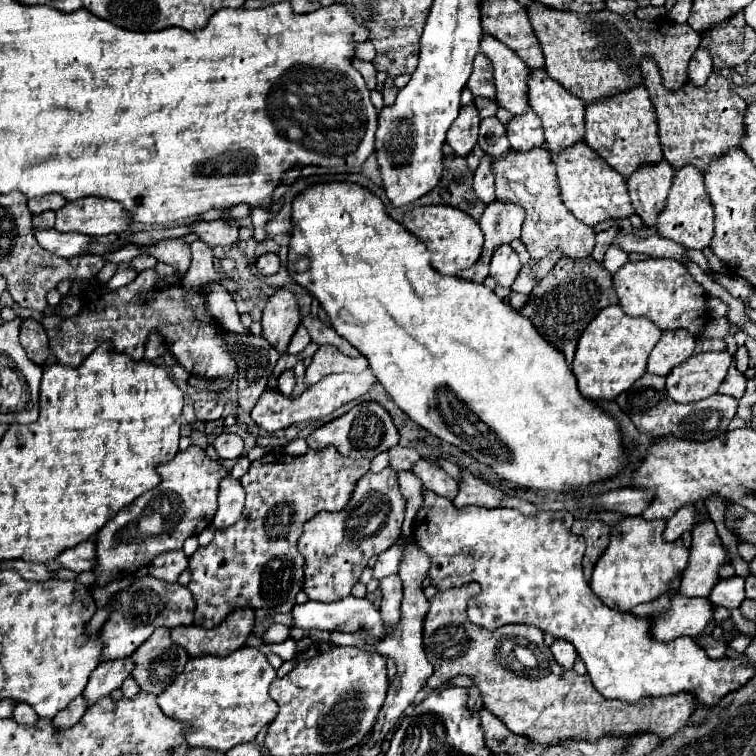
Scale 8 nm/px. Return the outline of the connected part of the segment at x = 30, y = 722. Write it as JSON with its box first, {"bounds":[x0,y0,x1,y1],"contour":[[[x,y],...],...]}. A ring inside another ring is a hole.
{"bounds":[13,702,39,726],"contour":[[[21,702],[13,710],[13,720],[19,722],[21,726],[35,726],[39,722],[39,716],[35,714],[35,710],[31,710],[31,706],[27,706],[25,702]]]}

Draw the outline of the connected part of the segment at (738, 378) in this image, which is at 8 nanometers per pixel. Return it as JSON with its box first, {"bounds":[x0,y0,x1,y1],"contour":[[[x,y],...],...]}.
{"bounds":[719,366,745,398],"contour":[[[731,366],[727,378],[725,378],[723,384],[719,386],[719,392],[721,392],[721,394],[731,394],[731,396],[735,396],[735,398],[741,398],[743,392],[745,392],[745,376],[743,376],[737,368]]]}

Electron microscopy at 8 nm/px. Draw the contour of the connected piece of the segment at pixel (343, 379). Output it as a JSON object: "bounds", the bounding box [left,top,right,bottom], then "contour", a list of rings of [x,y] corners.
{"bounds":[251,370,375,432],"contour":[[[365,370],[361,374],[333,374],[323,378],[321,382],[317,382],[315,386],[309,386],[301,396],[297,398],[289,398],[285,394],[281,394],[279,390],[273,388],[265,388],[265,392],[261,394],[259,402],[253,406],[251,410],[251,418],[257,426],[275,432],[275,430],[283,430],[291,424],[299,424],[305,420],[319,420],[319,416],[329,416],[335,408],[343,406],[349,400],[355,400],[359,396],[363,396],[375,382],[375,374],[371,370]]]}

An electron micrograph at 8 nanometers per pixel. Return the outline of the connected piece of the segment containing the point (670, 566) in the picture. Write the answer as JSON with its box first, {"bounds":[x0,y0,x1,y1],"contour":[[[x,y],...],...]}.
{"bounds":[591,516,689,610],"contour":[[[627,516],[611,528],[611,542],[605,554],[597,560],[591,574],[591,590],[611,608],[631,610],[641,602],[651,602],[667,592],[669,582],[681,574],[689,560],[689,550],[681,540],[663,540],[665,520],[643,520]]]}

